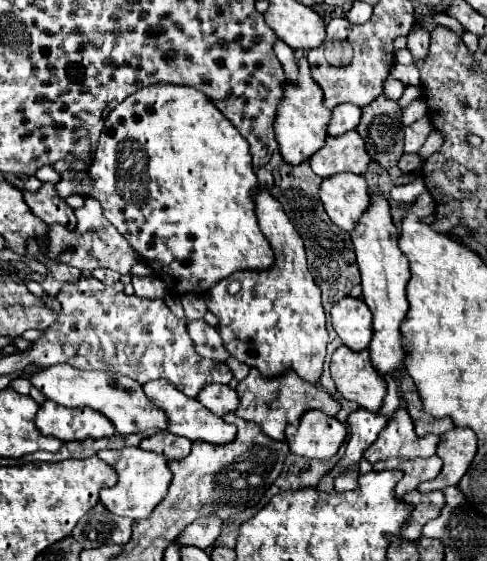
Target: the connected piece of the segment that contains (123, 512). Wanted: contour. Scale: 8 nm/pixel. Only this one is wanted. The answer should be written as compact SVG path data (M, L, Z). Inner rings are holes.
M123 447L119 451L115 449L105 449L99 451L97 457L101 461L105 461L107 465L115 467L119 481L115 487L111 489L101 489L101 503L119 517L129 517L129 519L147 519L153 509L165 499L169 483L171 483L171 471L167 467L165 457L157 455L157 453L149 453L143 451L139 447Z

